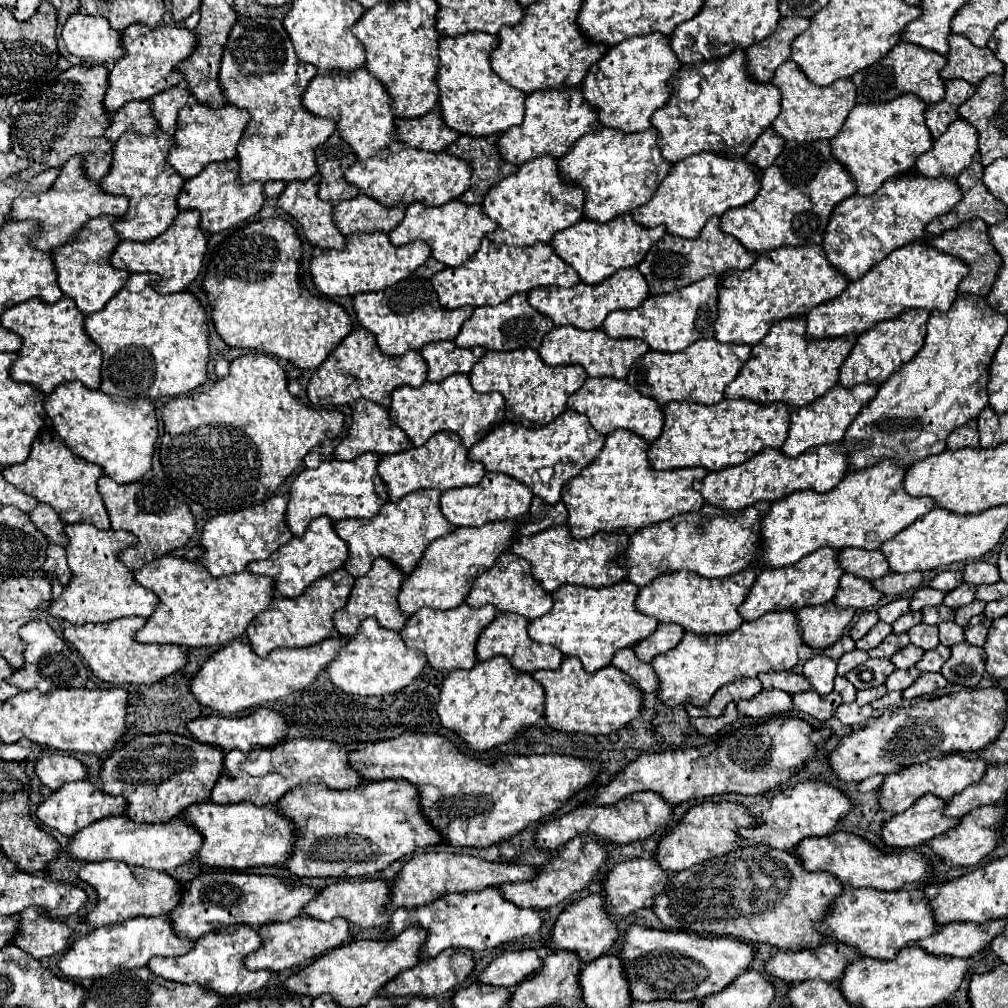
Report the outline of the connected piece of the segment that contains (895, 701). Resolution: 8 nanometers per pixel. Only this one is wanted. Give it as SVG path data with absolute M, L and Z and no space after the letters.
M891 691L891 693L887 693L885 697L873 701L871 705L873 705L873 709L885 709L885 707L895 707L895 705L899 705L901 699L903 699L903 697L901 697L899 691Z

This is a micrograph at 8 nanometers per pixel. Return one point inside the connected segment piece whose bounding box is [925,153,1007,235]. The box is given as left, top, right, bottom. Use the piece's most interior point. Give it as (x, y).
(977, 203)

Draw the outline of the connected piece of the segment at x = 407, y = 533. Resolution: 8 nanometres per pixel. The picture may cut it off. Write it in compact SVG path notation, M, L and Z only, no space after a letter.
M419 489L403 497L403 501L385 503L383 509L373 519L341 519L333 523L335 533L339 533L339 537L349 545L349 557L343 569L347 569L347 573L351 573L357 579L371 569L373 559L385 557L399 571L409 575L417 567L425 549L435 539L445 537L447 533L457 529L443 517L439 509L439 497L441 497L439 489Z

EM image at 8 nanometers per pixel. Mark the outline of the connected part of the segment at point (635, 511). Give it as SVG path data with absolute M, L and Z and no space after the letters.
M613 431L605 437L605 445L573 481L563 487L561 501L567 505L567 527L575 539L587 539L599 531L639 531L647 525L667 521L685 511L703 507L703 497L695 493L693 481L707 475L707 469L685 467L671 471L655 471L647 465L647 441L629 431Z

